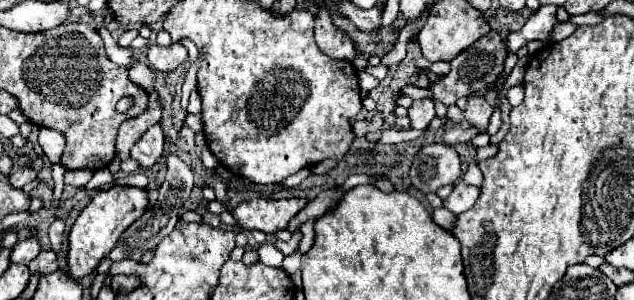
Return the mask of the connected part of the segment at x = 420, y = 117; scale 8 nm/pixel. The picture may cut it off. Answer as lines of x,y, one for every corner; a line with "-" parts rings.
417,99
407,111
407,117
411,119
413,129
425,129
431,119
435,117
435,105
431,99

